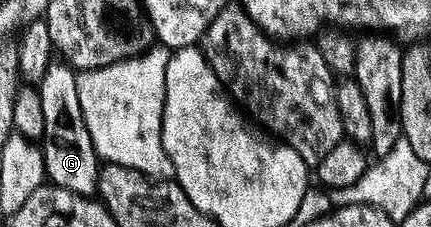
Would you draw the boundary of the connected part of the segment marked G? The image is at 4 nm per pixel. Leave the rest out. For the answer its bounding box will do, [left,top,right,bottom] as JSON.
[36,62,100,197]

